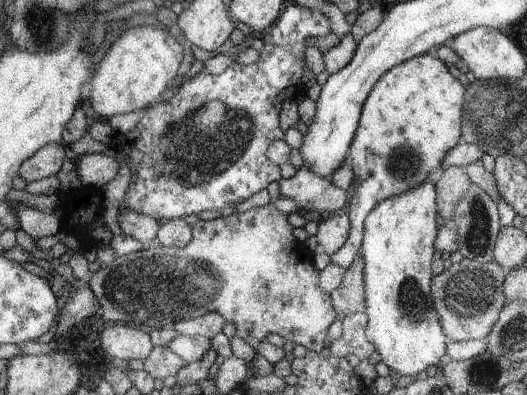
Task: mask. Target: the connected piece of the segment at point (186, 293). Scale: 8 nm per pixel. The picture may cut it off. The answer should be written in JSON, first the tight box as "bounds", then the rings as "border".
{"bounds":[89,203,336,352],"border":[[[269,203],[262,207],[254,207],[243,213],[234,213],[230,216],[221,216],[213,220],[199,220],[191,227],[192,240],[190,244],[186,244],[184,248],[166,248],[162,245],[156,246],[150,250],[143,249],[142,251],[124,254],[118,256],[111,264],[105,268],[100,267],[91,275],[89,280],[89,287],[92,289],[94,296],[98,299],[100,306],[104,309],[104,320],[114,323],[126,323],[139,327],[141,324],[153,325],[154,327],[162,323],[175,323],[181,320],[192,320],[199,316],[208,314],[209,312],[216,312],[226,319],[226,322],[236,326],[236,336],[242,338],[246,344],[250,344],[252,348],[256,349],[260,343],[266,342],[266,337],[270,334],[277,334],[285,340],[294,342],[295,345],[302,344],[308,351],[320,352],[324,348],[324,340],[328,336],[328,328],[330,324],[336,320],[336,310],[333,304],[330,304],[330,295],[318,286],[318,276],[316,270],[312,266],[312,254],[310,250],[300,244],[294,236],[292,236],[292,226],[288,224],[288,214],[278,210],[274,203]]]}

